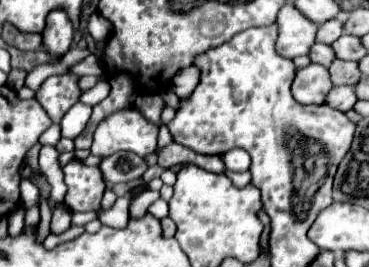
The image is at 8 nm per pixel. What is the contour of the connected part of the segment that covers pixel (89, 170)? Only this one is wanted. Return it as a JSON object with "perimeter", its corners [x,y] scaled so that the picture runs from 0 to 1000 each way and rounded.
{"perimeter":[[[198,596],[168,629],[173,682],[184,693],[179,760],[195,790],[249,790],[271,775],[282,723],[282,670],[266,625],[233,625],[222,603]]]}

